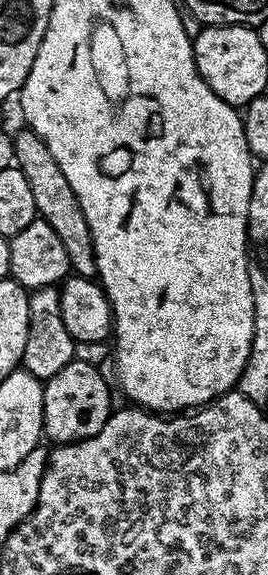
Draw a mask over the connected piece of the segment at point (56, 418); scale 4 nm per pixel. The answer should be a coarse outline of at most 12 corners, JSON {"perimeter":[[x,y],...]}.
{"perimeter":[[86,360],[44,384],[47,441],[92,438],[111,385]]}

